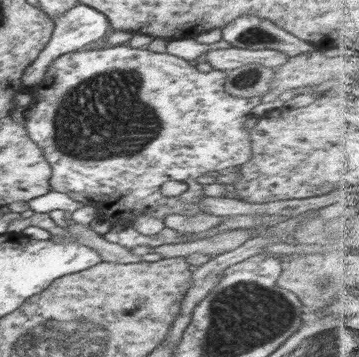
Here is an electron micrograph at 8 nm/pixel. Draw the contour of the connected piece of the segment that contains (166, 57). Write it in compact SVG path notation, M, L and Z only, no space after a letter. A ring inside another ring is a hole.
M137 35L128 40L126 45L118 44L117 46L108 45L106 48L92 48L91 50L80 49L77 52L70 52L57 57L46 70L42 81L31 87L31 95L34 95L36 102L32 103L28 108L32 110L29 120L25 122L25 128L29 133L30 139L38 148L42 150L46 161L52 168L49 184L52 192L70 193L86 193L90 197L94 197L94 206L97 208L99 221L110 222L115 228L122 228L126 224L129 217L133 221L140 215L153 215L158 219L164 219L167 215L187 215L192 217L201 213L200 202L204 199L202 193L202 180L205 180L210 171L218 172L226 169L236 170L238 167L245 165L252 157L251 139L249 131L243 128L246 119L252 116L252 109L261 103L260 96L250 98L237 98L228 94L224 90L224 82L226 81L226 72L222 70L211 70L210 72L199 71L196 66L190 65L181 57L166 53L154 53L146 50L146 43L142 41L144 37ZM166 181L182 181L186 182L188 189L178 196L167 197L160 192L160 187Z

